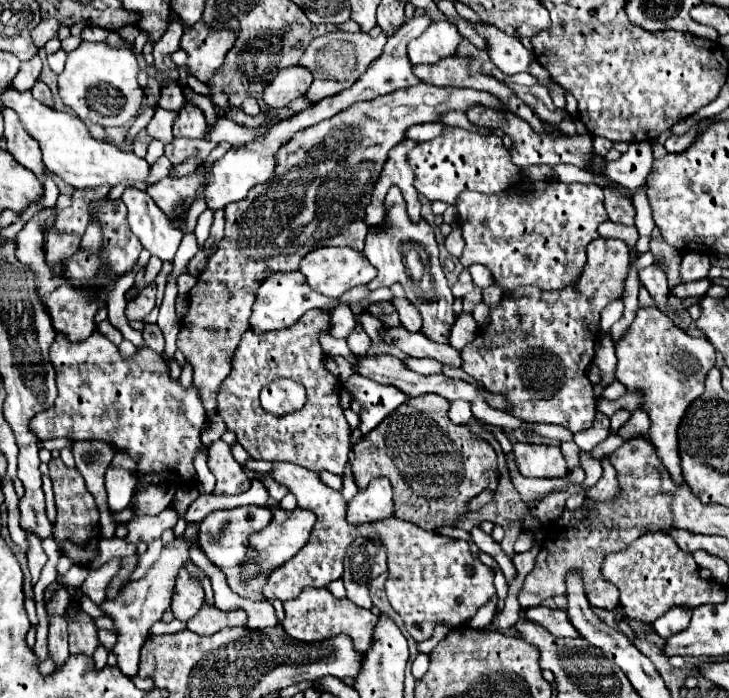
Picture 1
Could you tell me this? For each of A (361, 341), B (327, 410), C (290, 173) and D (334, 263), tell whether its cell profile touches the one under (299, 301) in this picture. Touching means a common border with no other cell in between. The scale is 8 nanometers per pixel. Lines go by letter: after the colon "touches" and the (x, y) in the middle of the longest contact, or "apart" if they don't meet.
A: apart
B: touches (271, 329)
C: touches (260, 284)
D: touches (322, 294)

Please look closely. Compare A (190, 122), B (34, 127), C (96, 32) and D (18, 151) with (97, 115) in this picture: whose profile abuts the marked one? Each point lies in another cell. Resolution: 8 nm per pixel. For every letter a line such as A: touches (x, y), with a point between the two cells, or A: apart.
A: apart
B: touches (79, 117)
C: touches (92, 41)
D: apart

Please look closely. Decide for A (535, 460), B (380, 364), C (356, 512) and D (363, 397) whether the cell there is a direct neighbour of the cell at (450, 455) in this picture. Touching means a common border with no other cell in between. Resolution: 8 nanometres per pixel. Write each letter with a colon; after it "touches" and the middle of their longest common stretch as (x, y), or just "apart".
A: apart
B: touches (431, 394)
C: touches (391, 489)
D: touches (386, 416)

